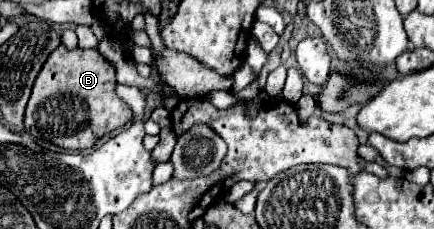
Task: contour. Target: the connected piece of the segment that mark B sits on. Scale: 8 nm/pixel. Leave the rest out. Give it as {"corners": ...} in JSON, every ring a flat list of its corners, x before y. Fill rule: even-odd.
{"corners":[[62,44,52,52,36,82,32,86,32,96,28,100,24,126,32,138,46,140,66,150,84,150,92,142,110,134,116,128,122,128,132,120,130,106,116,94,116,68,98,52,98,50,66,50],[74,100,80,106,86,106,86,120,74,130]]}

